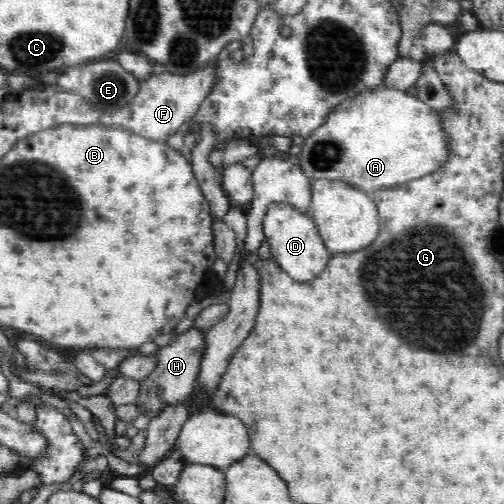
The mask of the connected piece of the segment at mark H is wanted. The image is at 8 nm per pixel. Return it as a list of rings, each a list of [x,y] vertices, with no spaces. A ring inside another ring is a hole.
[[[188,329],[177,335],[172,342],[156,352],[156,366],[142,381],[139,388],[136,405],[140,407],[140,414],[150,416],[152,420],[167,406],[183,403],[194,390],[194,384],[200,372],[200,360],[204,351],[204,330]]]

